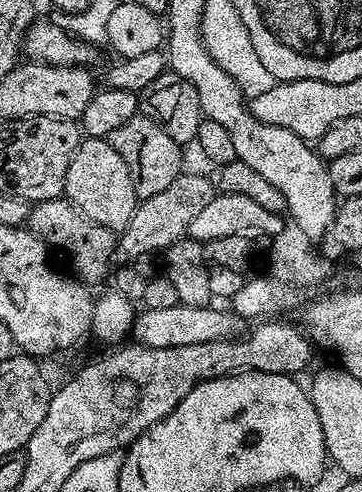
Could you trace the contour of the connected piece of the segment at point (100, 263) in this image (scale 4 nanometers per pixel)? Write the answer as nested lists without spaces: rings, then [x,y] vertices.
[[[54,197],[48,201],[37,201],[31,205],[29,218],[31,232],[37,234],[52,250],[60,249],[67,253],[71,264],[70,272],[88,287],[95,287],[98,281],[108,280],[112,272],[111,256],[117,253],[117,237],[110,229],[94,225],[76,205],[63,197]]]

